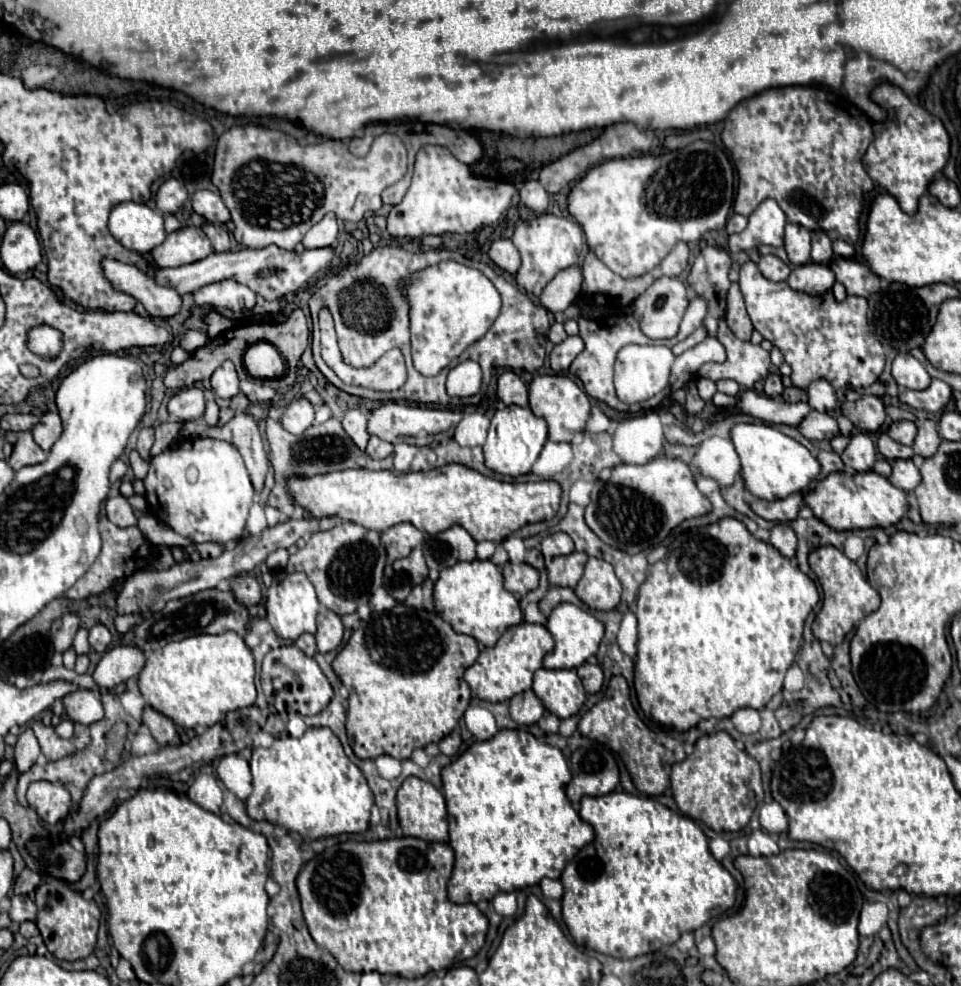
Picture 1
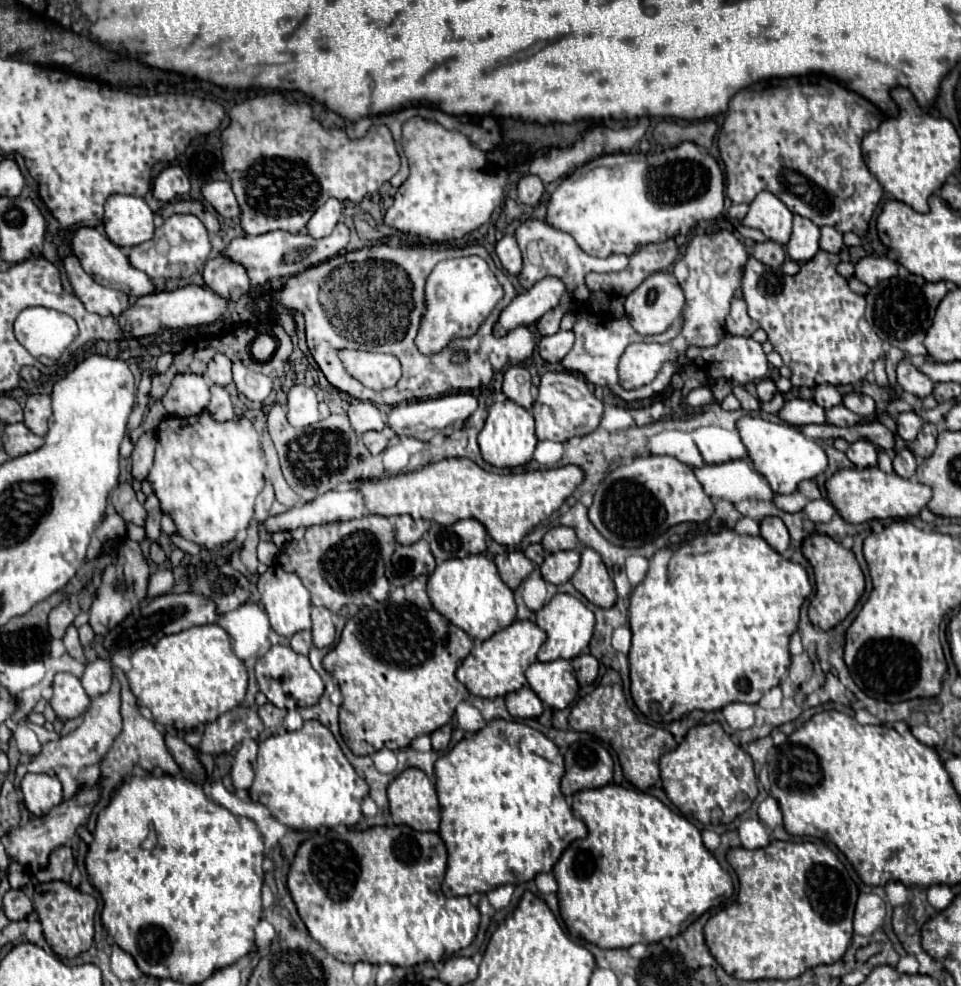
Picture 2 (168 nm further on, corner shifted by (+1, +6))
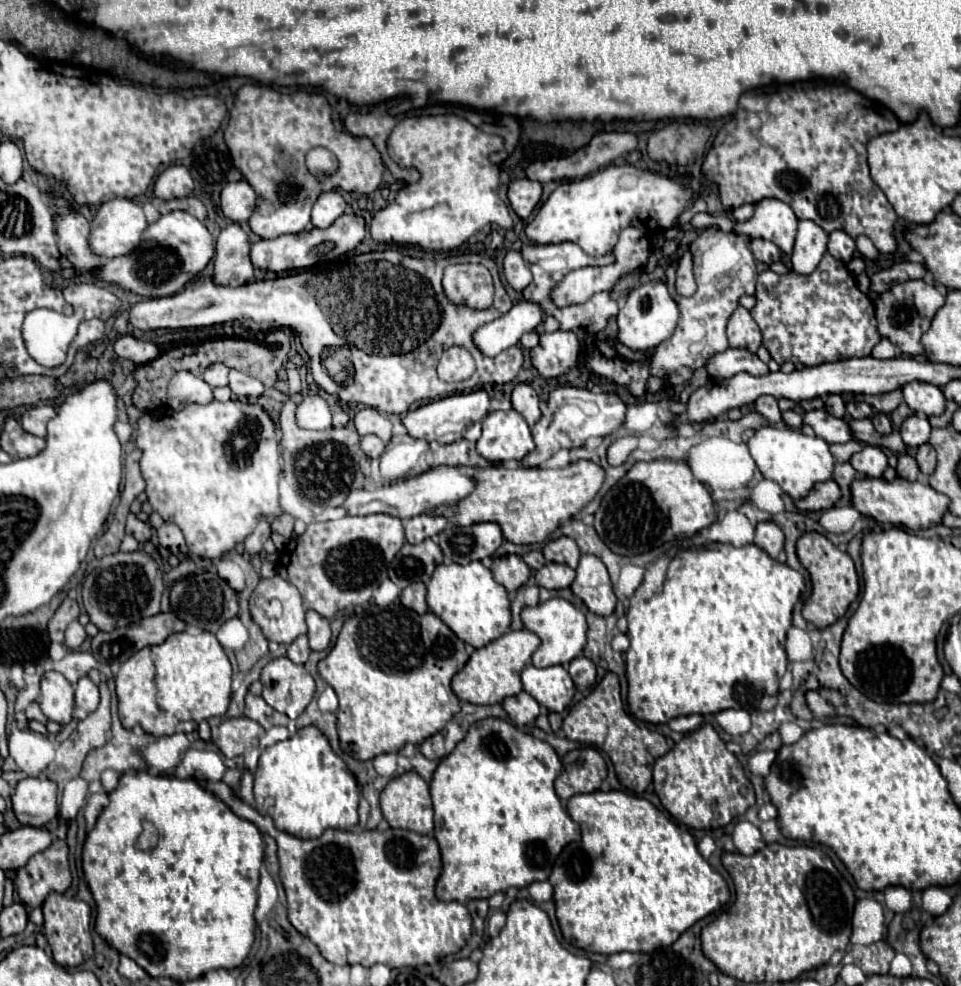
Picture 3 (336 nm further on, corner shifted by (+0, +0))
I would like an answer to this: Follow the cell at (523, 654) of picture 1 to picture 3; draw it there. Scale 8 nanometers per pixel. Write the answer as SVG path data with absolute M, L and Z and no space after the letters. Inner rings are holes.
M507 631L499 639L491 641L489 645L475 649L467 661L467 665L453 677L453 691L459 699L475 703L475 705L493 705L493 703L503 703L505 697L521 693L521 671L523 667L531 661L531 655L537 651L541 645L541 639L527 631Z

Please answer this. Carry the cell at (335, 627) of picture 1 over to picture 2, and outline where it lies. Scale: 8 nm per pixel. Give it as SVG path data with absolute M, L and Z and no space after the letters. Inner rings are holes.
M312 607L312 641L316 647L330 647L334 643L336 629L332 613L326 607Z

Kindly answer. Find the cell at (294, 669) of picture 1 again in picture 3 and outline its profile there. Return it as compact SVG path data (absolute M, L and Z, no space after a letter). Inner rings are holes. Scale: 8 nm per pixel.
M289 657L269 661L261 671L263 699L275 711L297 719L315 695L315 681L303 665L295 665Z

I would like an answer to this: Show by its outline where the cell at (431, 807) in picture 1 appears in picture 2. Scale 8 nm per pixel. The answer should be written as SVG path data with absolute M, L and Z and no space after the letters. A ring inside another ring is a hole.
M404 769L388 787L390 815L396 825L408 825L416 831L438 831L440 805L436 789L424 771Z

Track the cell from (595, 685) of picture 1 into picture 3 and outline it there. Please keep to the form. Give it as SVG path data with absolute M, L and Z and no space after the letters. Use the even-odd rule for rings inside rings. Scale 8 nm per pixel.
M575 657L569 665L569 675L573 677L573 681L579 689L585 689L585 687L591 687L595 683L597 669L595 669L595 663L591 659Z

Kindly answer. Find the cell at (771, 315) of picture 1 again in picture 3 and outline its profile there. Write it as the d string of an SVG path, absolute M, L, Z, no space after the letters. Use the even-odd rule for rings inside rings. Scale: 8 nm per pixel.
M829 253L823 255L811 275L799 275L795 271L777 275L771 269L763 269L757 277L755 299L757 303L751 315L761 327L765 349L779 365L791 361L811 367L847 357L869 357L881 341L873 301L857 289L855 277L847 271L845 263Z

